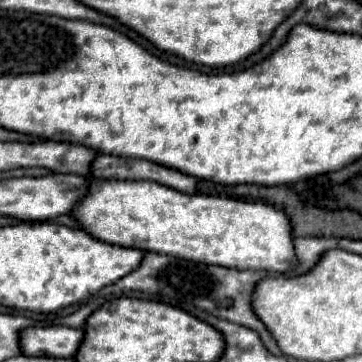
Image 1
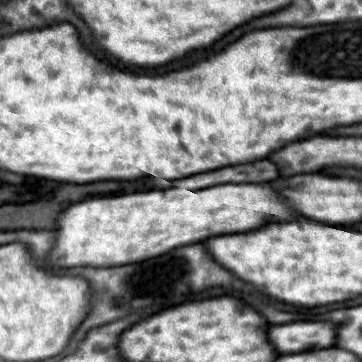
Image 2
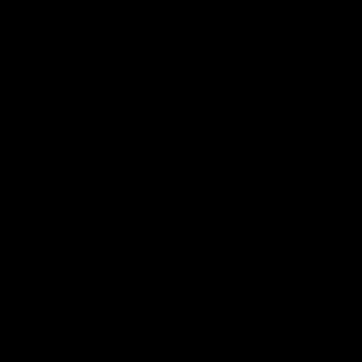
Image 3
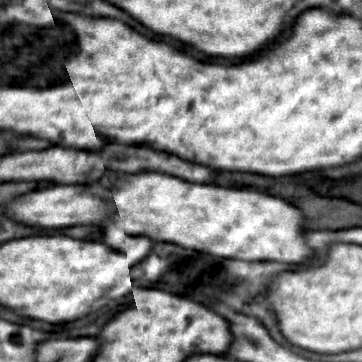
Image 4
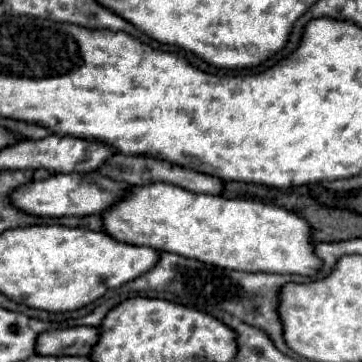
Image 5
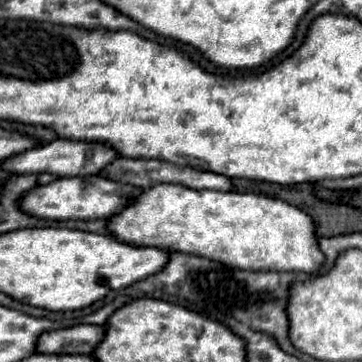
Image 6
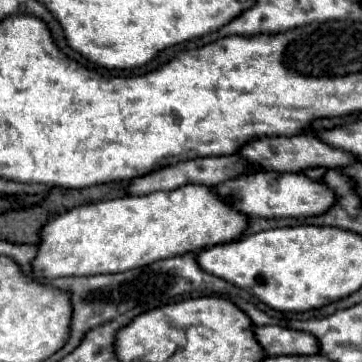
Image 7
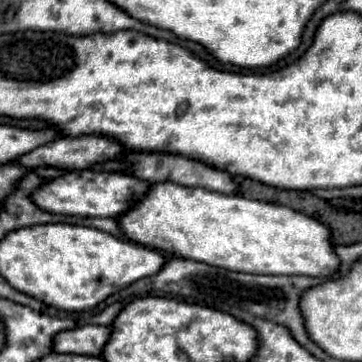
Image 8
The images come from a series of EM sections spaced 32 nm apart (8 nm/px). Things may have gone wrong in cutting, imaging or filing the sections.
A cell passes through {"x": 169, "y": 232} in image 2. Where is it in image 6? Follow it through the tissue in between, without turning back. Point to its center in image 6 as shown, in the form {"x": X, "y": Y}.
{"x": 251, "y": 228}

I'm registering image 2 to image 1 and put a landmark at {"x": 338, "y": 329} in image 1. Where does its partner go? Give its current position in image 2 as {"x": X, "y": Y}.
{"x": 10, "y": 329}

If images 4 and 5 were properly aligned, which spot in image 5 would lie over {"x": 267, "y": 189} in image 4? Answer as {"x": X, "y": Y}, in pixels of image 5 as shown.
{"x": 270, "y": 200}

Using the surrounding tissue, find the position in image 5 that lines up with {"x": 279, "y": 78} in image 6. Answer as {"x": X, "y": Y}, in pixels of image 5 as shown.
{"x": 278, "y": 78}

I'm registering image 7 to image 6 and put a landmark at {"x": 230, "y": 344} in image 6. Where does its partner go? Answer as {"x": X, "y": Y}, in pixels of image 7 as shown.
{"x": 137, "y": 334}

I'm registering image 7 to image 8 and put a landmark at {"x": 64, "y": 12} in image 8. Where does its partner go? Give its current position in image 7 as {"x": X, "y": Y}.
{"x": 297, "y": 9}

